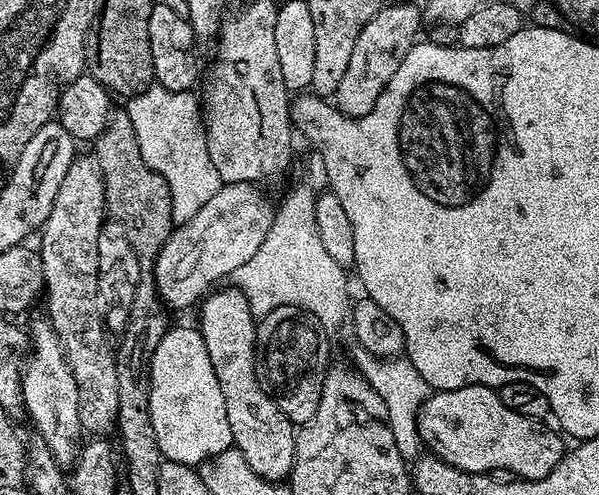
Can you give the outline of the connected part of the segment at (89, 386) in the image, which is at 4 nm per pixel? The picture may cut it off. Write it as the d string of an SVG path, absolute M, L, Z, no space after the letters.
M78 156L73 159L71 168L67 168L67 177L63 180L63 185L59 187L59 196L55 196L55 204L51 208L51 216L47 216L45 225L39 231L39 239L41 238L41 246L39 245L39 253L41 256L41 271L45 277L45 288L43 291L43 303L49 309L47 314L48 321L53 323L53 331L59 336L61 347L65 350L65 359L71 368L71 372L75 376L75 392L79 394L79 420L81 421L82 431L91 433L93 436L101 436L104 430L112 431L117 421L117 409L119 408L119 380L117 379L117 360L115 357L114 347L109 347L110 339L107 337L105 329L105 315L101 305L101 293L97 287L97 273L99 272L99 232L103 223L106 221L107 211L105 208L105 185L103 184L103 176L101 169L97 163L97 159L92 156Z

